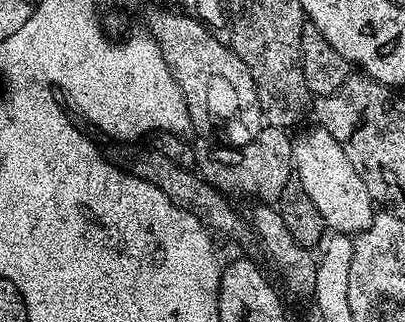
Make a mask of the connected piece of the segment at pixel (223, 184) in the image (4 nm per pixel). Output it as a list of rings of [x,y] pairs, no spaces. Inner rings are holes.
[[[263,127],[251,143],[225,149],[212,149],[209,145],[193,145],[195,151],[196,172],[208,185],[213,185],[226,195],[246,193],[249,197],[257,197],[258,202],[273,203],[280,198],[283,187],[294,176],[292,159],[293,141],[284,129]]]

